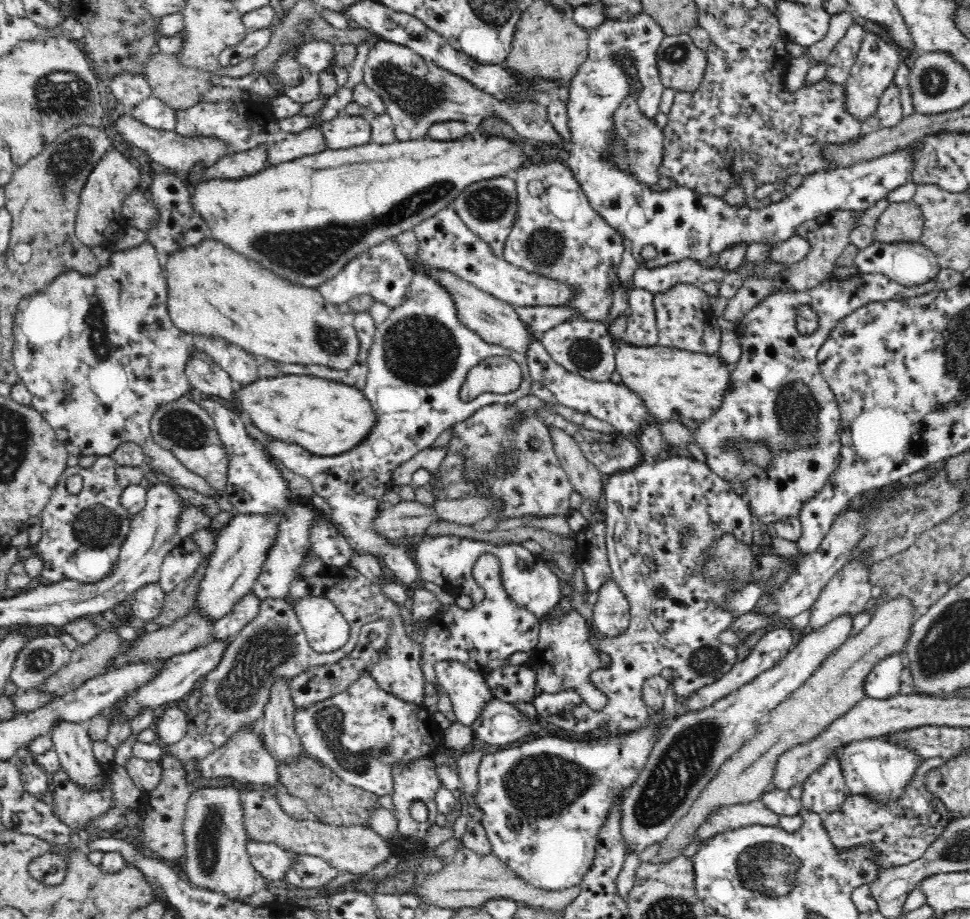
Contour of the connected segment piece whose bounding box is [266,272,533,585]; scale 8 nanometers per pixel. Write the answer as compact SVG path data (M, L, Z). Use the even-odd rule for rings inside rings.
M417 272L408 295L402 306L392 309L388 319L376 326L370 347L368 382L363 393L377 418L372 432L357 447L336 456L318 456L295 442L269 435L266 442L266 450L272 457L308 478L315 493L326 500L330 507L329 520L347 538L352 554L376 557L393 580L407 585L419 577L413 546L408 541L384 538L374 527L382 496L394 486L390 475L418 452L432 447L446 428L466 420L479 408L503 402L515 405L518 399L531 393L533 381L524 355L490 344L462 325L454 297L438 281ZM491 356L508 357L518 363L523 375L520 388L516 393L484 393L470 402L462 402L458 392L468 372Z

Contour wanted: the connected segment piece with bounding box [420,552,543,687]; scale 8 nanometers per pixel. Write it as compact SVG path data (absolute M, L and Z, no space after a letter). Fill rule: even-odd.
M490 552L479 556L472 567L472 577L476 585L484 590L484 600L467 610L459 608L456 603L449 605L445 613L433 616L431 625L424 632L420 632L420 643L423 647L421 669L425 680L436 687L439 684L435 673L437 662L450 659L463 662L476 672L482 666L487 666L491 671L496 666L506 665L506 660L516 652L526 652L529 655L536 653L543 619L518 605L506 592L498 556Z

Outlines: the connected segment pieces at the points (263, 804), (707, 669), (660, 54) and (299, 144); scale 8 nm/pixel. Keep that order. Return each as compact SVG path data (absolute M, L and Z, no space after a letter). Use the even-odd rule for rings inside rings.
M254 788L241 796L241 804L247 841L278 844L286 851L320 858L333 868L358 876L370 874L392 856L392 849L383 836L366 824L336 826L317 819L294 819L282 810L277 796L272 796L266 790L258 792Z
M686 453L672 454L666 460L641 462L637 467L633 467L631 470L612 474L608 480L608 484L603 486L603 492L604 500L606 500L605 526L607 555L612 570L612 579L617 582L629 601L631 614L630 624L625 633L620 633L615 637L602 637L602 635L599 635L598 638L594 638L594 636L591 636L591 643L595 648L598 651L601 650L602 652L606 652L606 654L609 654L610 656L609 664L596 669L590 675L592 684L606 695L606 706L598 712L586 709L583 707L580 696L574 691L564 691L556 694L539 691L532 702L538 709L540 716L542 716L545 725L568 730L568 732L575 732L576 734L592 732L593 730L596 730L598 726L602 726L602 724L606 724L609 733L628 733L646 727L649 724L650 714L648 706L643 699L642 684L646 678L660 674L664 668L672 668L672 670L674 670L670 681L675 690L675 694L677 694L677 702L682 702L682 700L688 698L692 692L696 692L698 689L716 682L718 678L724 676L724 674L738 663L736 652L712 652L712 650L716 650L716 648L720 646L720 633L724 632L724 630L730 626L730 622L735 619L732 617L732 613L720 609L720 607L718 607L718 602L722 602L724 596L728 596L732 590L737 590L738 588L741 588L741 586L724 585L724 583L716 585L714 581L708 581L706 577L702 577L702 575L700 575L700 570L702 570L702 562L706 560L704 550L706 550L708 546L712 546L714 540L716 540L718 536L722 536L722 534L733 534L740 542L745 542L746 544L751 544L752 542L752 516L750 516L750 511L748 511L746 497L740 497L732 489L730 481L724 480L715 472L712 472L708 465L696 461L696 459Z
M688 34L666 35L656 52L656 68L665 89L692 92L704 78L706 55Z
M249 98L234 102L206 102L201 100L192 108L177 111L177 127L175 131L182 137L206 137L220 139L226 143L228 154L249 151L251 148L264 145L266 147L266 164L264 168L280 163L290 162L303 156L315 155L326 150L324 135L320 129L308 127L299 133L290 133L280 129L278 121L269 105L262 100Z

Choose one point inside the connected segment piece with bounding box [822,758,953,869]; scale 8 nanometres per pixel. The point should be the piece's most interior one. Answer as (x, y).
(901, 831)

